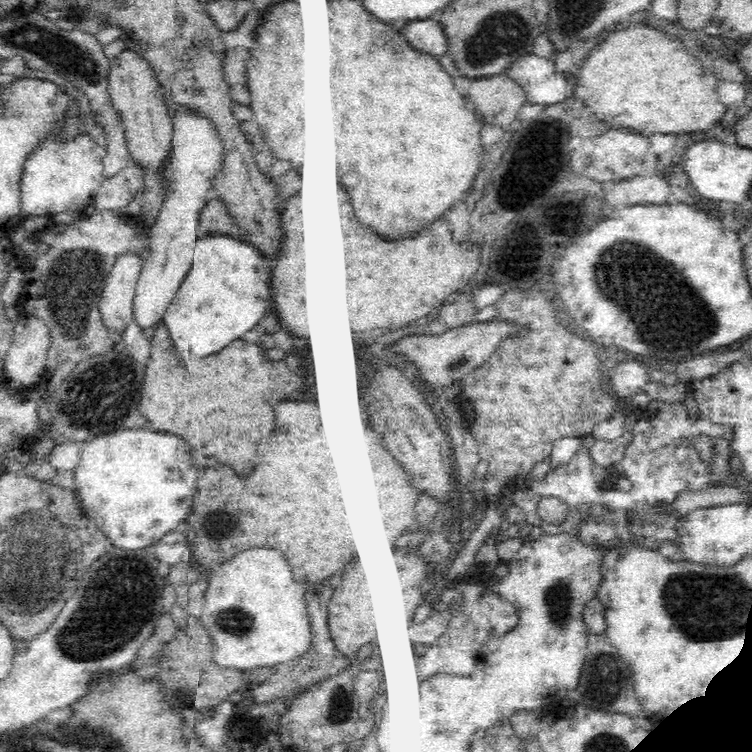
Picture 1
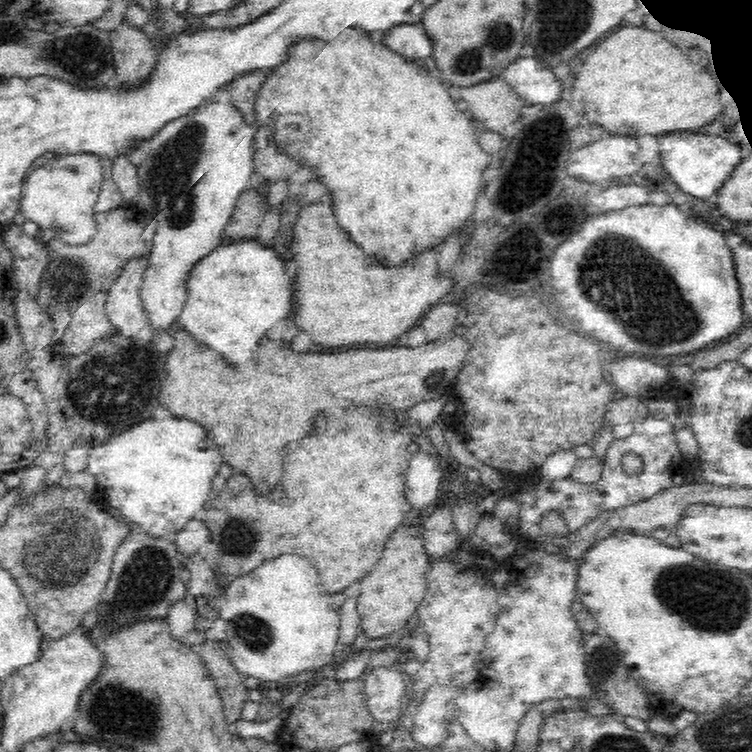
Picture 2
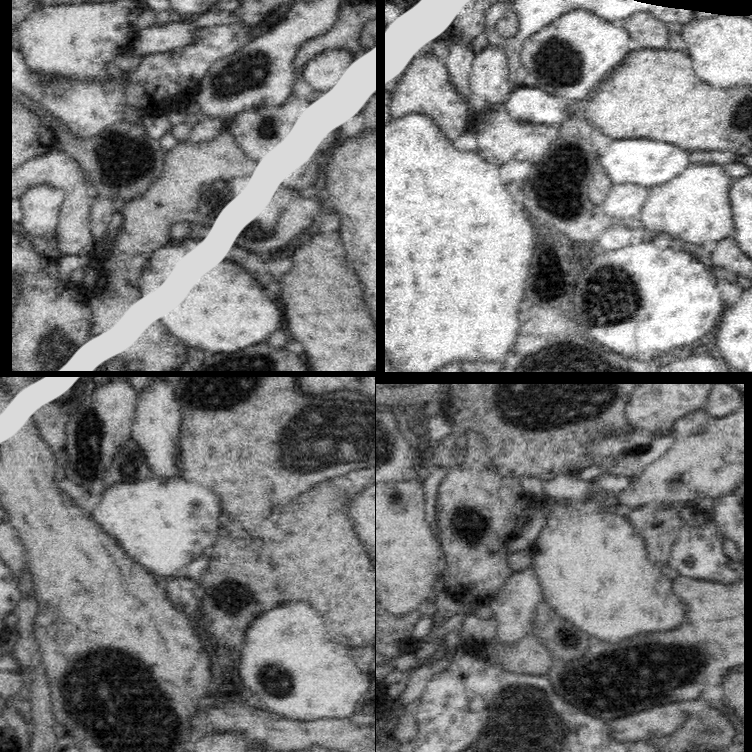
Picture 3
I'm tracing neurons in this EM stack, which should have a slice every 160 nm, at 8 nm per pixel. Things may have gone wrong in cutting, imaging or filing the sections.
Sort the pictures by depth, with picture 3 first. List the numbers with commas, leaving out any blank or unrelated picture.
3, 2, 1

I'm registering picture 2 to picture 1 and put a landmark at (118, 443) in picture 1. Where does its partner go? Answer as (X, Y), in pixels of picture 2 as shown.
(139, 426)

